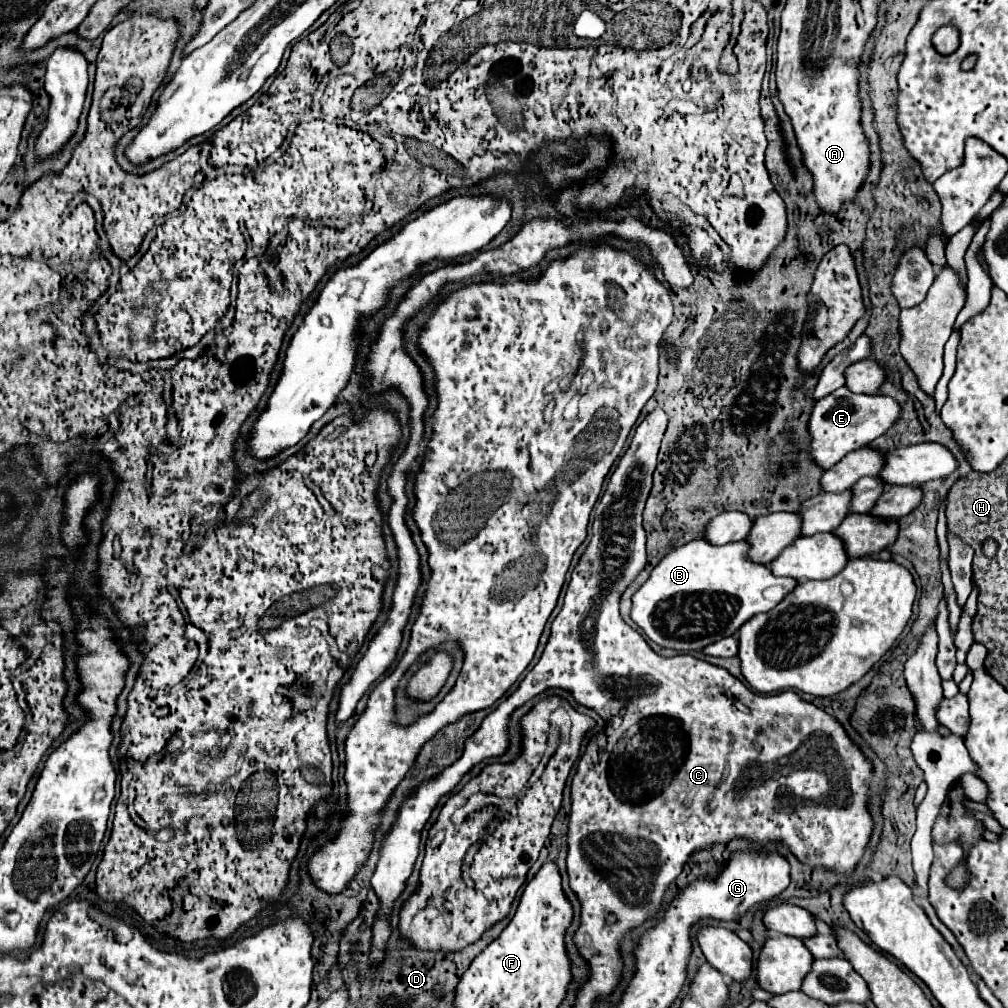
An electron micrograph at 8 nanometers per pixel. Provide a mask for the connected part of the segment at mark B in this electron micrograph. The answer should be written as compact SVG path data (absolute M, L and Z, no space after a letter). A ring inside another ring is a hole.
M703 539L669 551L633 595L631 619L657 645L685 653L733 635L753 615L771 611L797 585L791 577L775 577L765 565L747 561L747 551L743 541L713 547Z

